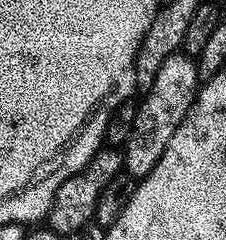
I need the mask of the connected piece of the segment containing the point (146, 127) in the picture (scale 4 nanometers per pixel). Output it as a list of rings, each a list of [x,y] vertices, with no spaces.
[[[182,50],[174,52],[164,58],[164,66],[156,74],[156,82],[145,89],[142,105],[137,105],[134,121],[124,147],[121,149],[122,166],[125,175],[135,178],[146,176],[160,162],[160,154],[164,154],[164,146],[168,146],[172,134],[176,134],[176,126],[188,114],[194,97],[200,87],[198,78],[198,65],[191,57],[186,56]]]

